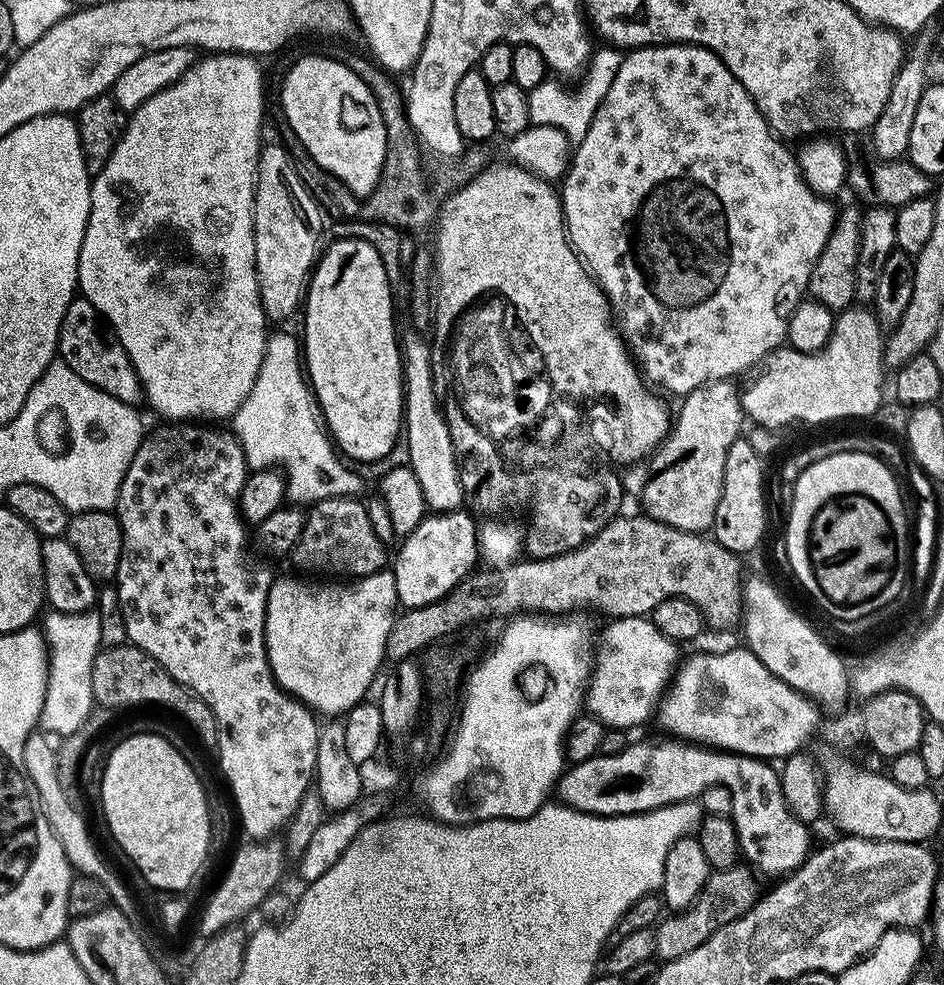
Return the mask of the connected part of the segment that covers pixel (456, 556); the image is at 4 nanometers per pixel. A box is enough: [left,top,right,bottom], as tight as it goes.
[392,509,479,609]

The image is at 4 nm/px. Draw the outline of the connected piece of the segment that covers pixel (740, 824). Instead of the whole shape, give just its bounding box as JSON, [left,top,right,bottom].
[559,738,814,878]

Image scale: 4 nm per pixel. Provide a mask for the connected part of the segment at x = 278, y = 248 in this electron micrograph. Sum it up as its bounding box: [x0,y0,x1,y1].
[252,142,322,321]

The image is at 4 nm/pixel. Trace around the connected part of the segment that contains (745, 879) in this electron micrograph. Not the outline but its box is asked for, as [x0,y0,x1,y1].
[655,862,762,962]

